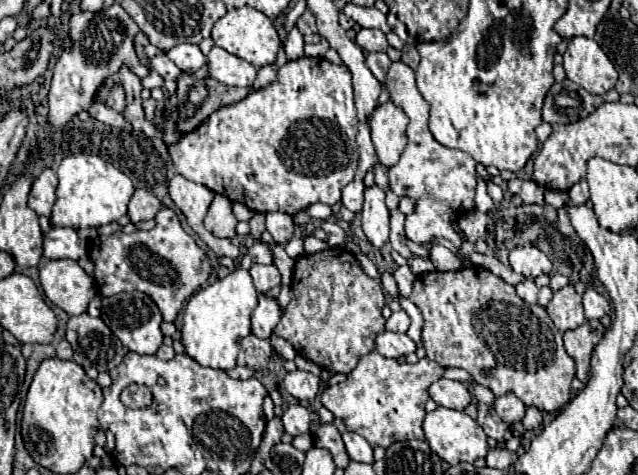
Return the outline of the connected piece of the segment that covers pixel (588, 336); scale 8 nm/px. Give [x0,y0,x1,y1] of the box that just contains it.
[564,319,604,383]

